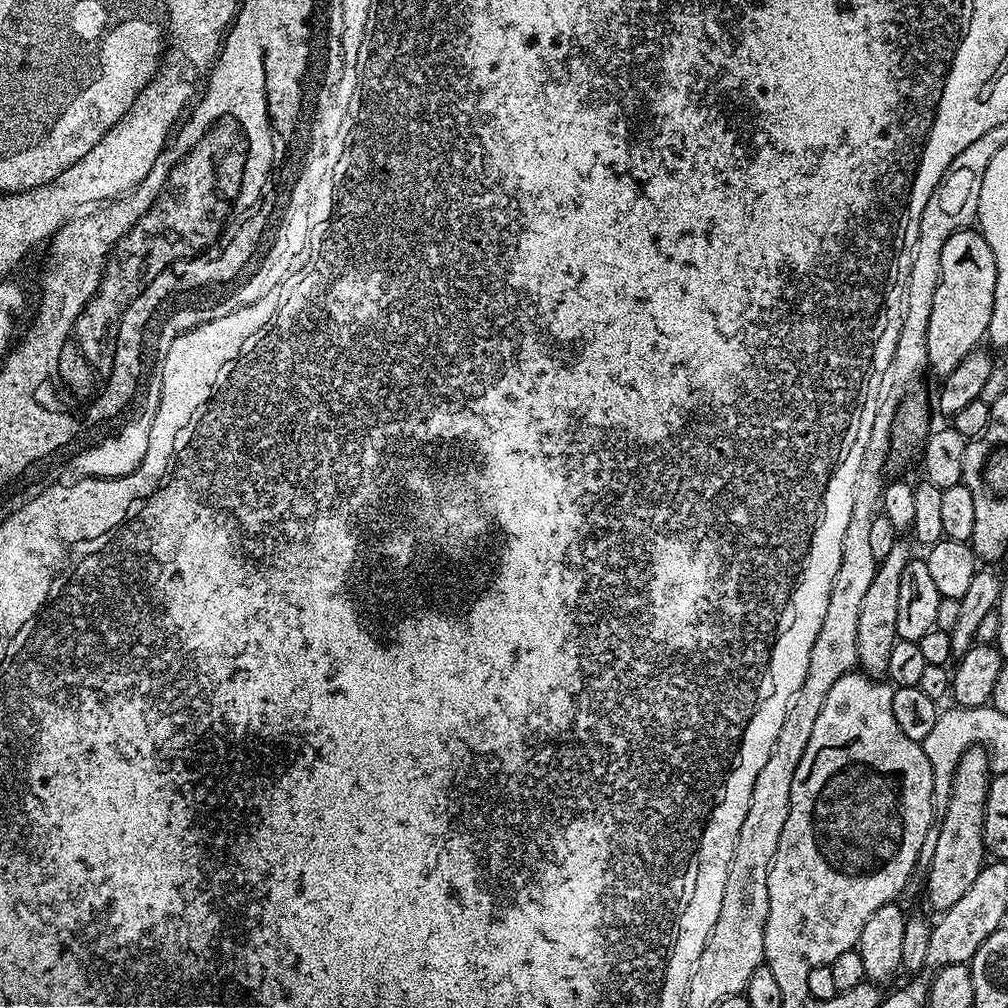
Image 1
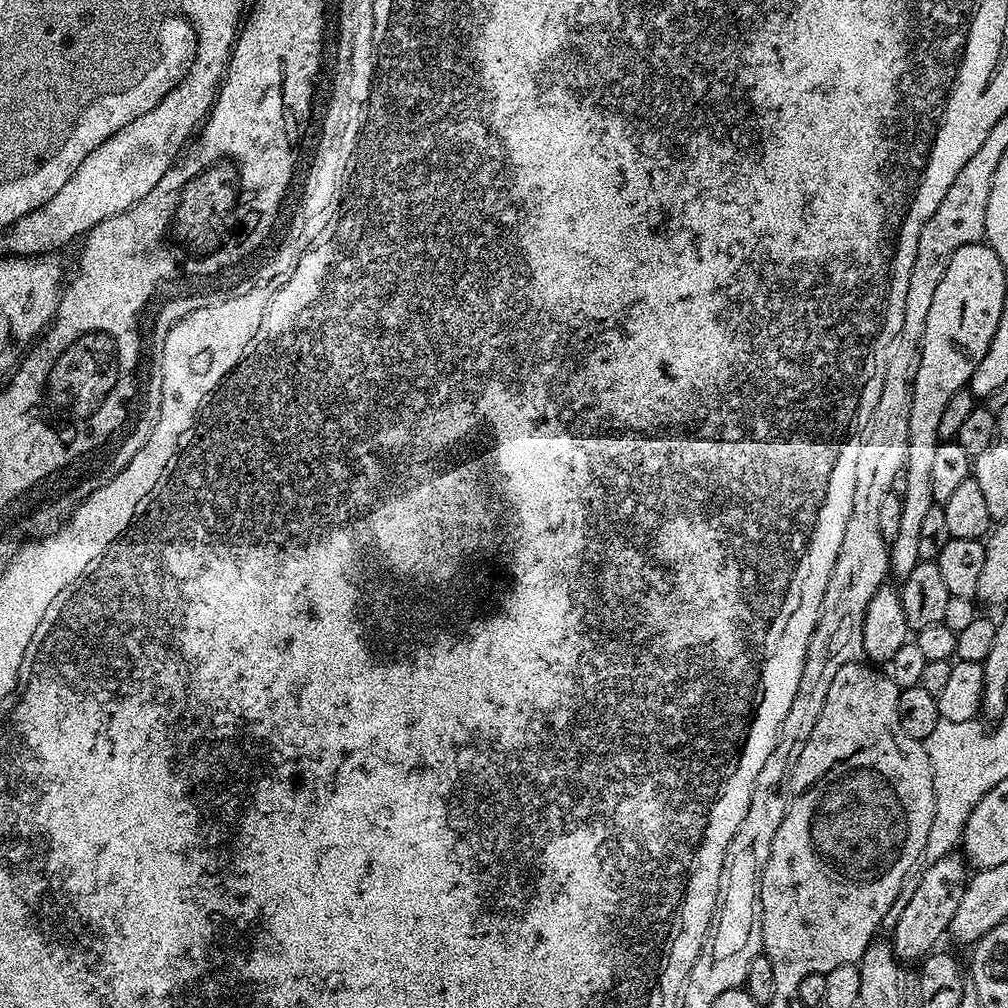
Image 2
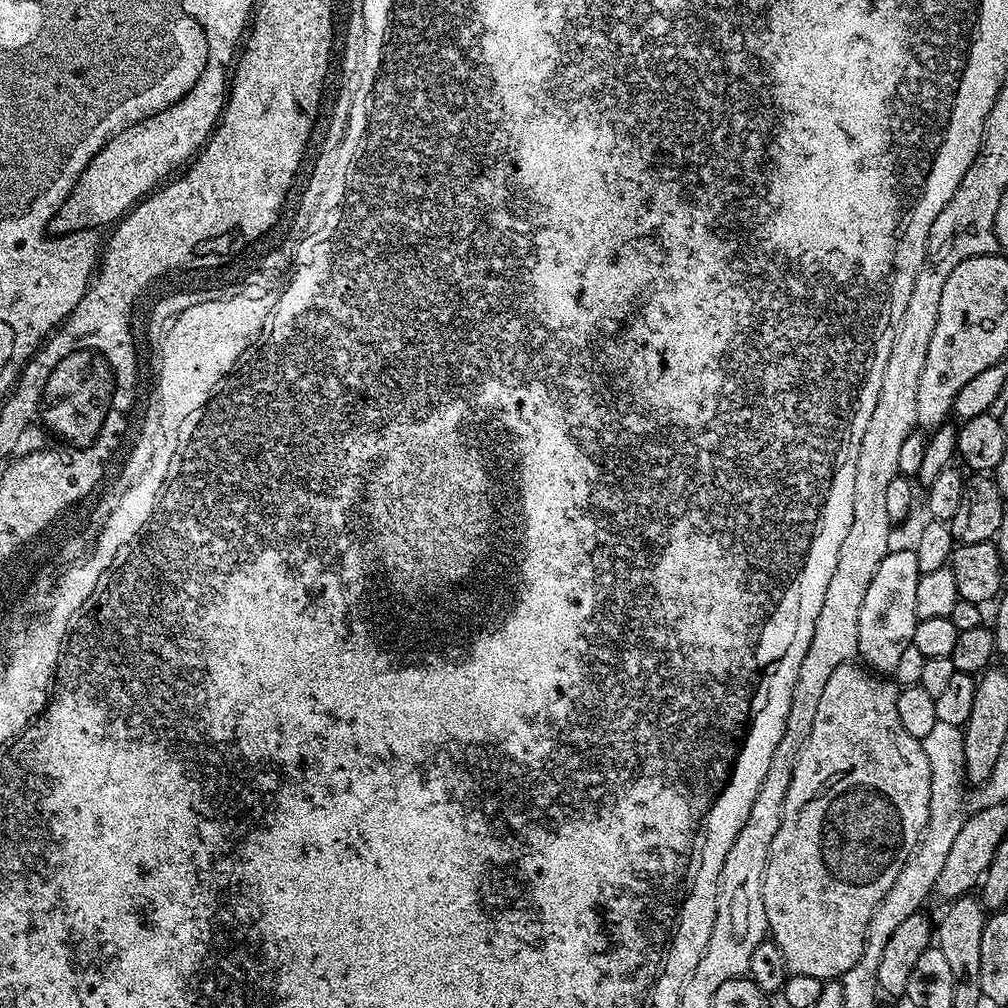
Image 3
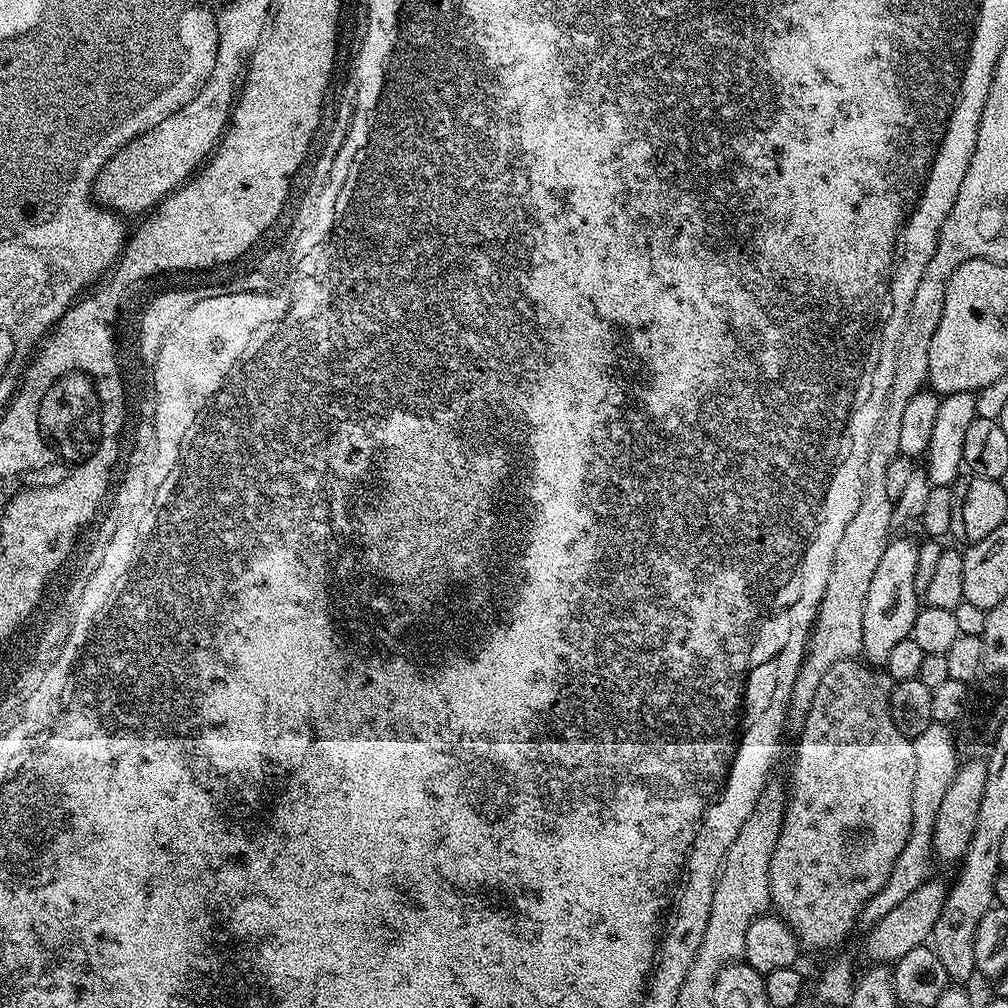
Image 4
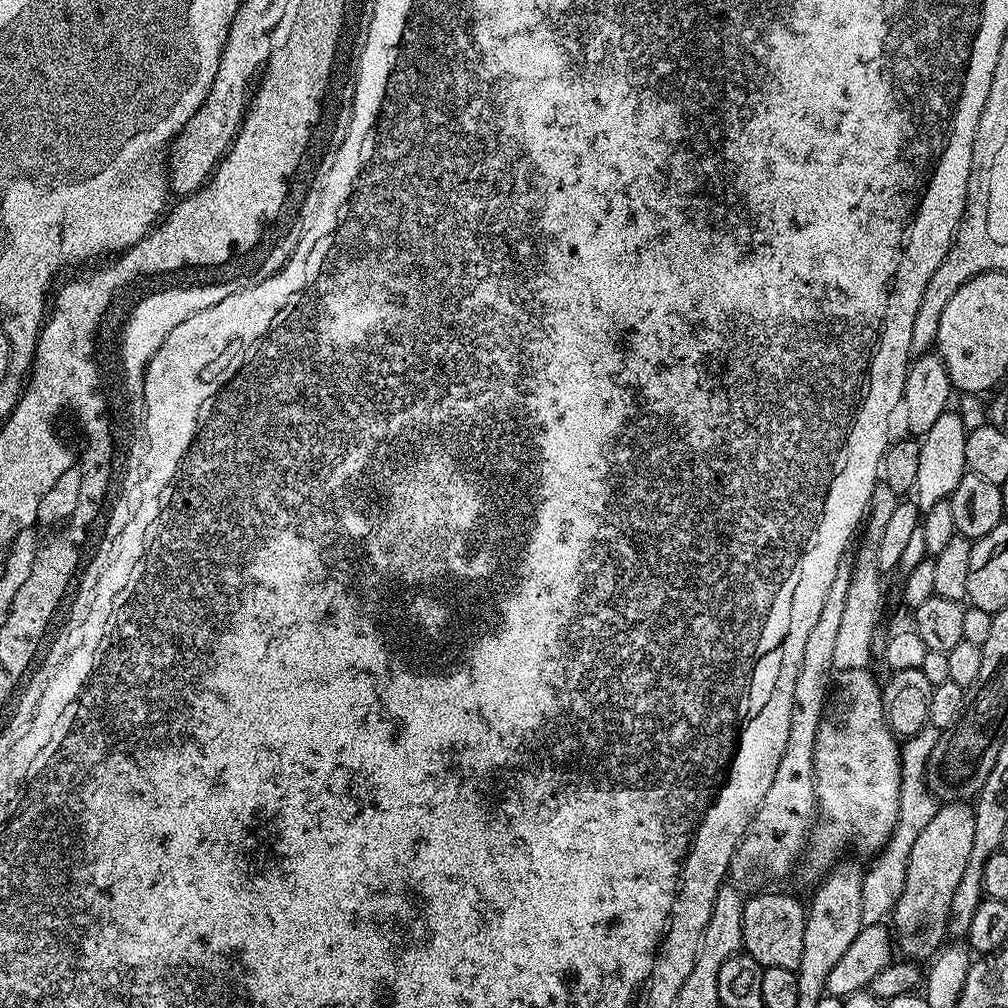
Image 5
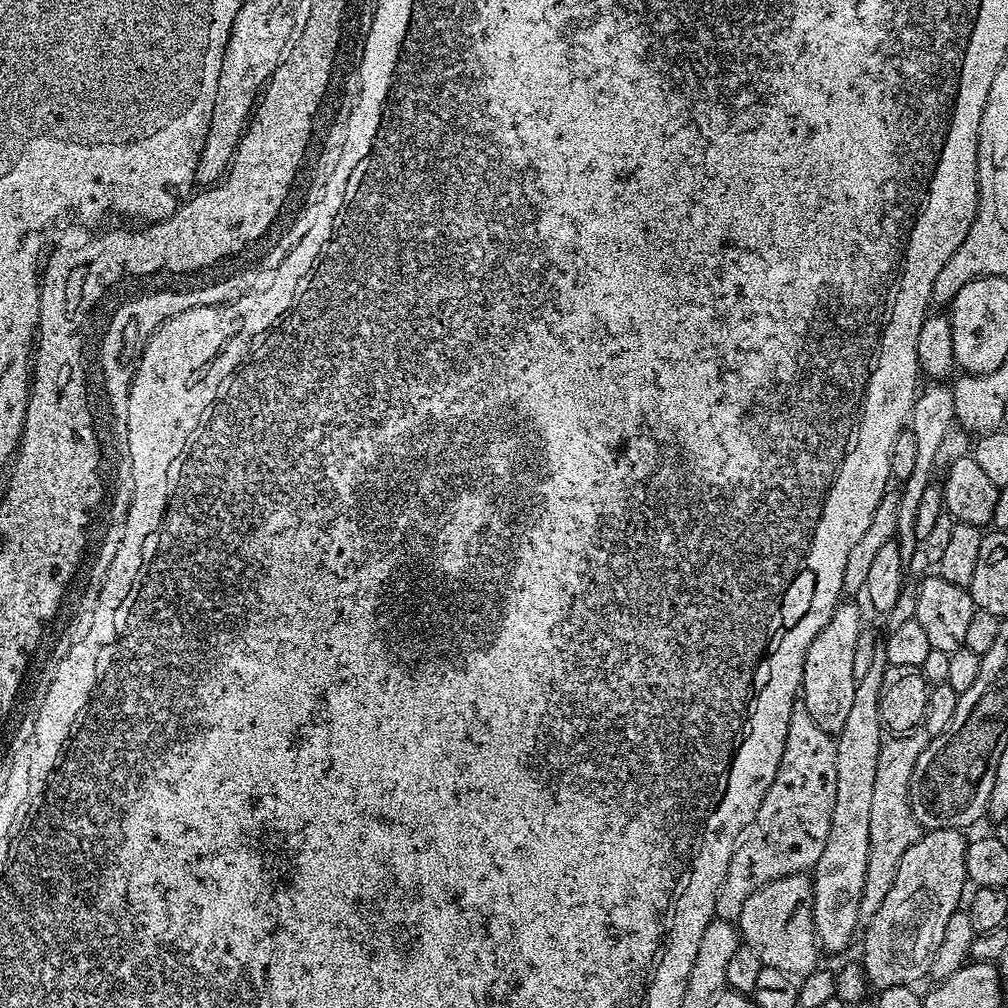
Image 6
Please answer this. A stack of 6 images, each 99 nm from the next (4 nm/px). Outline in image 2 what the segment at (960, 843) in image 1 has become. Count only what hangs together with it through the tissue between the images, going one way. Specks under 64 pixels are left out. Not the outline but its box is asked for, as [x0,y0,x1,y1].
[890,851,970,962]

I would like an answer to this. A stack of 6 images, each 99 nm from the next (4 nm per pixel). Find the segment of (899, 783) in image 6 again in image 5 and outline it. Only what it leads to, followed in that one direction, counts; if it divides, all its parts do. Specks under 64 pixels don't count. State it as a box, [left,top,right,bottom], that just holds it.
[861,726,941,924]

